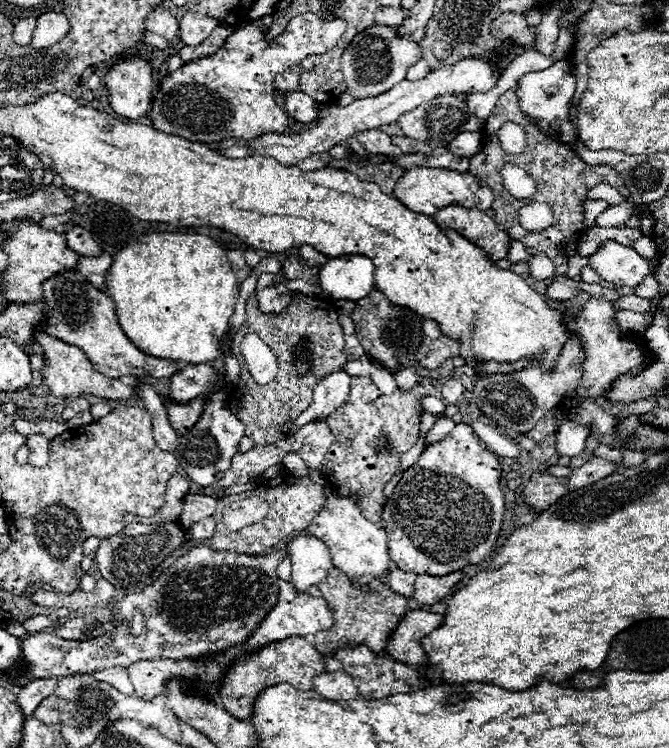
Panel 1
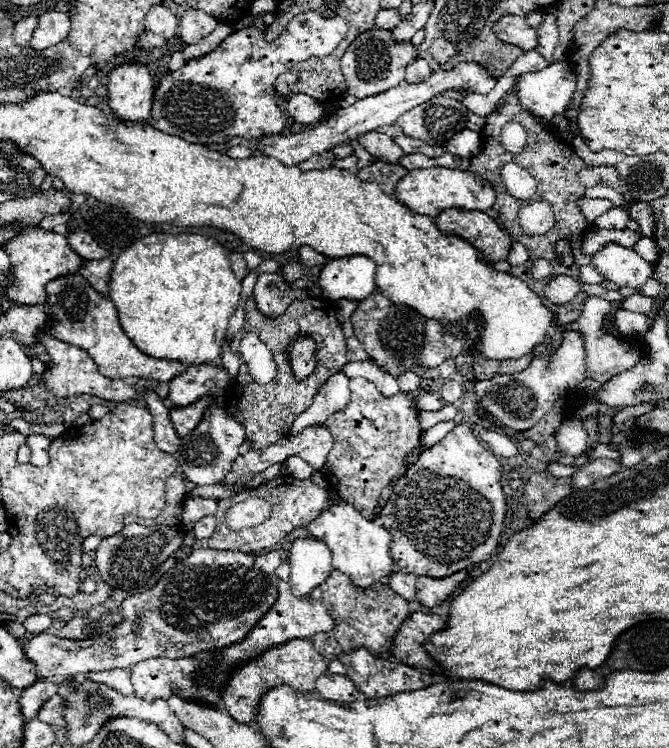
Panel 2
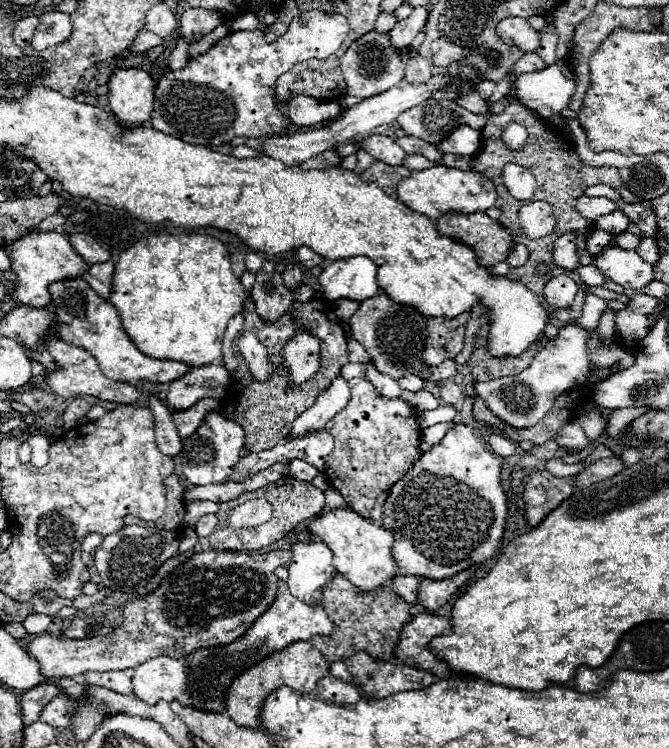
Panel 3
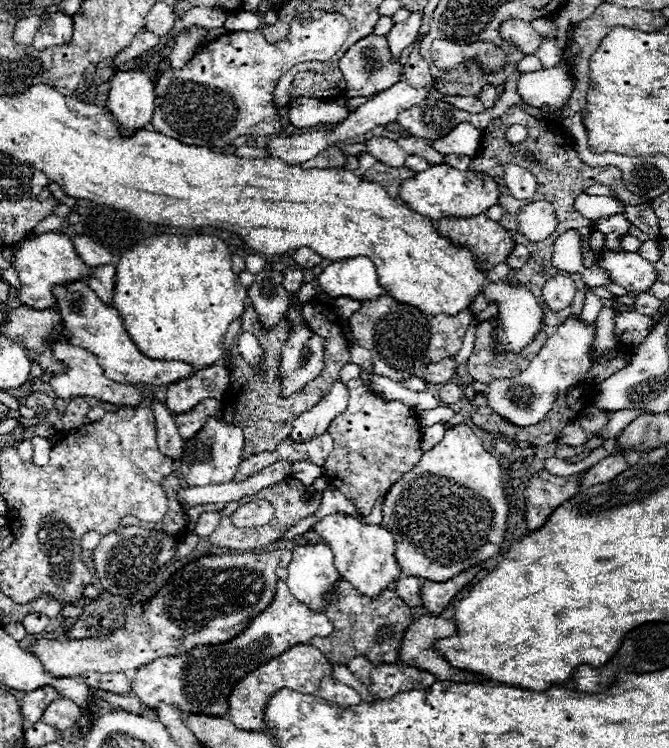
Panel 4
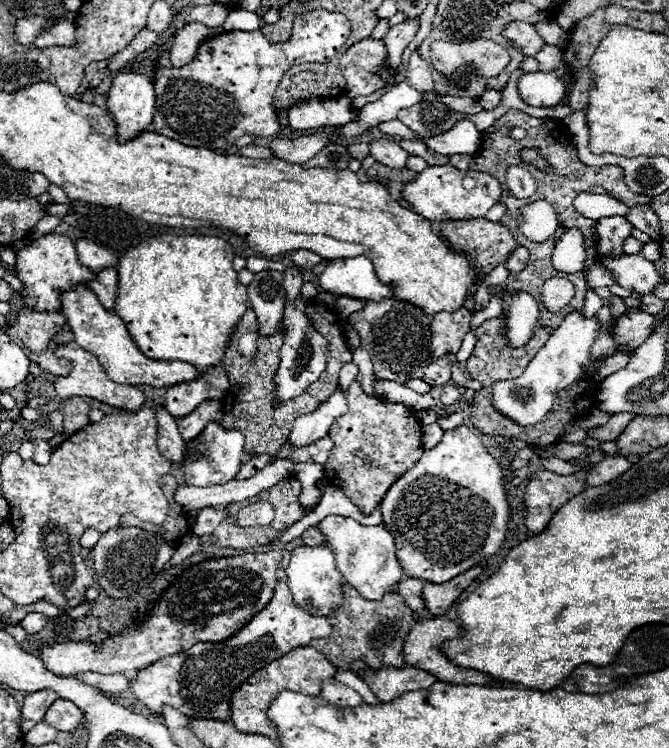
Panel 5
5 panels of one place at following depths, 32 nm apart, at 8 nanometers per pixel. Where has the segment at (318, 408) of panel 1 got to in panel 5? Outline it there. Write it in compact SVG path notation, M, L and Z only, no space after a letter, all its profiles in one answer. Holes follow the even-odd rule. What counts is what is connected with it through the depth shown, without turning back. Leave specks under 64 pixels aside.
M340 384L336 386L336 390L332 392L332 396L322 402L316 410L302 414L294 420L292 424L292 432L288 436L292 446L304 446L310 444L314 440L318 440L320 436L328 434L328 428L332 426L332 422L342 416L342 412L348 410L348 402L346 402L346 394L342 392Z

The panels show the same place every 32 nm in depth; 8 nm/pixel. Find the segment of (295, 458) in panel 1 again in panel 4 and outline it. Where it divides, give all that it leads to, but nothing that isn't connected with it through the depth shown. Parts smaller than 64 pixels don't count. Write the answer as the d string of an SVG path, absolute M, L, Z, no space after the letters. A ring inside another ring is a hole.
M292 462L292 476L298 478L306 488L312 488L312 482L322 476L322 468L318 468L316 464L310 462Z

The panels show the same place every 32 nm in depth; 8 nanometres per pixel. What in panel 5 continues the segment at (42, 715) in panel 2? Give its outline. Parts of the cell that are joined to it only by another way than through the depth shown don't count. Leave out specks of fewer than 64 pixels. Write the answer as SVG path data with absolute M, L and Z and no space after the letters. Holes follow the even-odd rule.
M58 698L48 708L48 712L44 716L44 722L46 724L54 724L54 728L58 728L62 732L72 732L80 724L82 718L84 718L84 714L82 714L82 710L74 702Z

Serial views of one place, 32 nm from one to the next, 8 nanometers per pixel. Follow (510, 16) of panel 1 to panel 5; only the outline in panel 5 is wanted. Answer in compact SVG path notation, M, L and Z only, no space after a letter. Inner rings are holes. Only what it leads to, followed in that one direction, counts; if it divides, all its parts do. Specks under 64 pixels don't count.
M526 22L506 24L502 36L506 36L506 40L510 40L524 56L534 56L544 46L544 40L534 32L534 26Z

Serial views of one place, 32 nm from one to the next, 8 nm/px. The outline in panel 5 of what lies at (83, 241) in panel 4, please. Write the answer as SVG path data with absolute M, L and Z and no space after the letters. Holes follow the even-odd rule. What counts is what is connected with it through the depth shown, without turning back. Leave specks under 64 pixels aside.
M80 238L74 244L76 244L76 254L78 254L80 262L84 266L88 266L92 272L98 272L98 270L102 270L106 266L116 266L118 264L114 254L110 254L104 248L100 248L98 244L94 244L88 238Z

